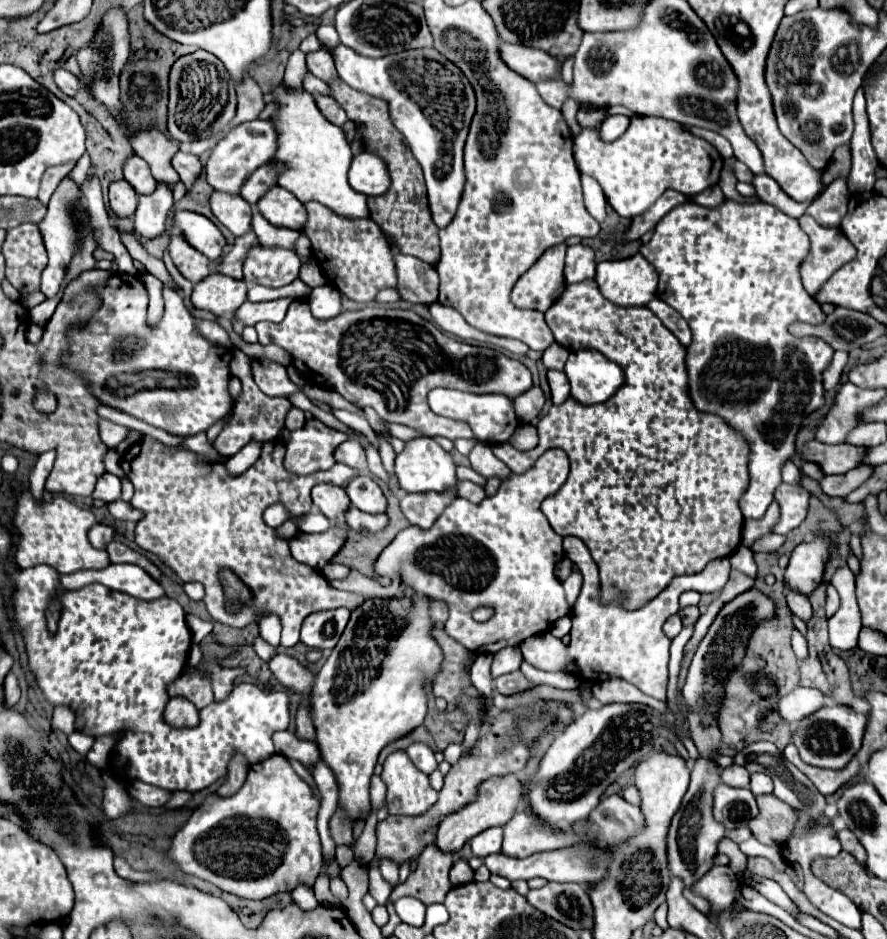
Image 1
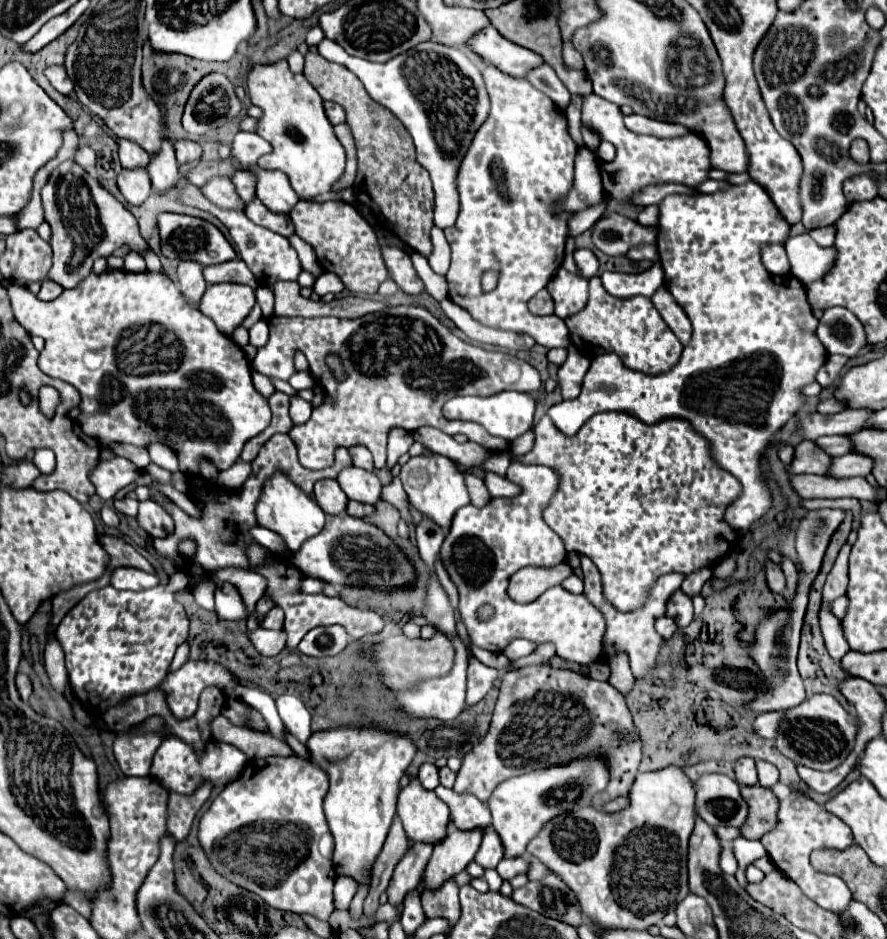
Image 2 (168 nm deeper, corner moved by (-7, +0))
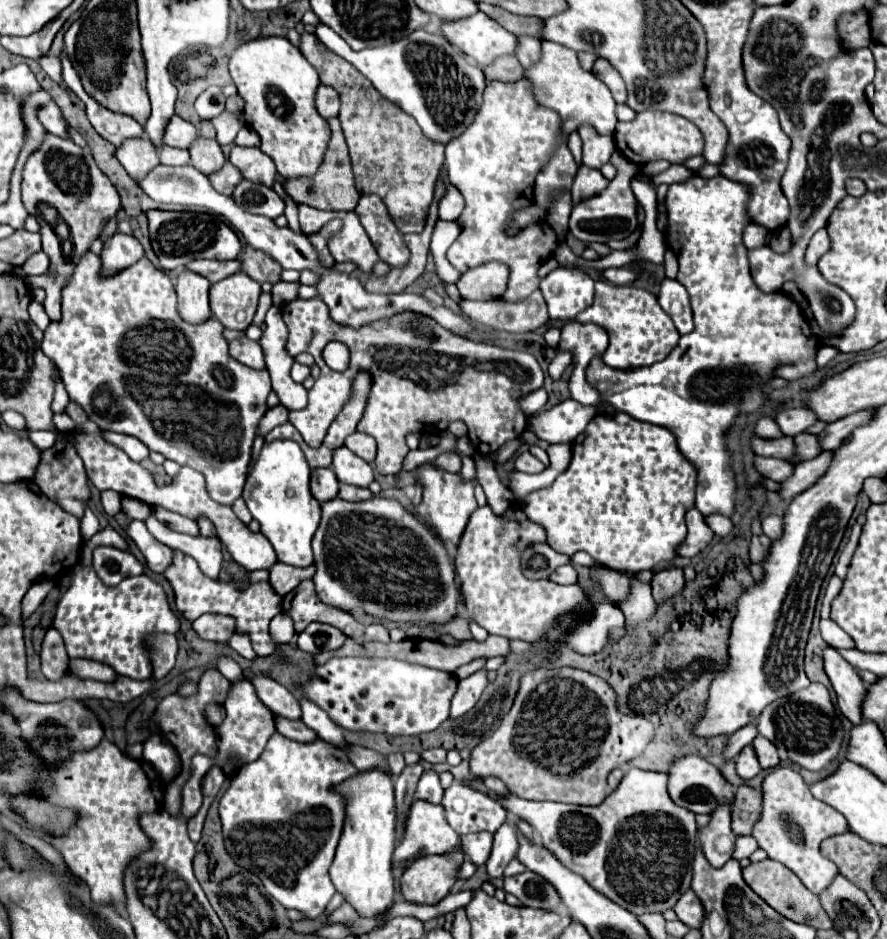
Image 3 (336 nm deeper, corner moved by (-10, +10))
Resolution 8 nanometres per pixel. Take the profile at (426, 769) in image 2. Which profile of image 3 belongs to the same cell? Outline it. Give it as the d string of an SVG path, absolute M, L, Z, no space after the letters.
M425 770L419 784L417 784L417 792L415 792L415 800L427 800L433 804L439 804L443 798L443 788L439 782L439 774L435 770Z

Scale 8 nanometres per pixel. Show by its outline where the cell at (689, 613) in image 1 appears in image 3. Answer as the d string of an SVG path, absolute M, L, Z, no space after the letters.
M667 568L655 574L653 582L653 598L657 604L665 604L665 600L675 598L683 592L685 588L685 578L683 578L683 570L681 568Z

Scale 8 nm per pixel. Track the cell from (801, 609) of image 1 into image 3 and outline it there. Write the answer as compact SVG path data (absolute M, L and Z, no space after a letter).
M753 536L751 538L751 546L749 546L749 554L751 554L751 562L761 564L763 558L767 558L769 548L771 548L771 540L767 540L767 536Z

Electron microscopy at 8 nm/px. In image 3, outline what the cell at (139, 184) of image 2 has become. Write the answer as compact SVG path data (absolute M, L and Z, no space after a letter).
M147 138L125 140L117 148L117 160L127 170L127 174L137 182L143 180L143 176L147 176L147 172L151 172L151 168L159 164L157 148Z

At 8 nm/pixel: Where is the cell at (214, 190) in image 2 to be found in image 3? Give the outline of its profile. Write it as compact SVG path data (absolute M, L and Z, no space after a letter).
M197 138L191 144L189 154L191 154L191 166L195 166L203 174L217 172L225 164L225 156L223 156L221 146L217 144L217 140Z

